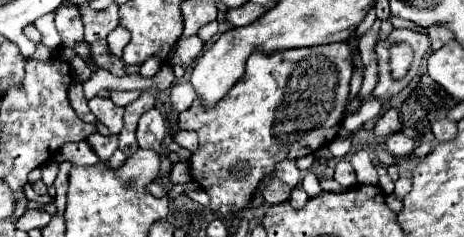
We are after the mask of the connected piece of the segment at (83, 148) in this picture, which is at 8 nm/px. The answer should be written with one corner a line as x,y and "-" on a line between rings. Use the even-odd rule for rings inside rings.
85,139
63,145
63,149
59,149
59,153
57,153
57,161
63,161
63,159
67,159
75,165
95,165
99,161
93,147

